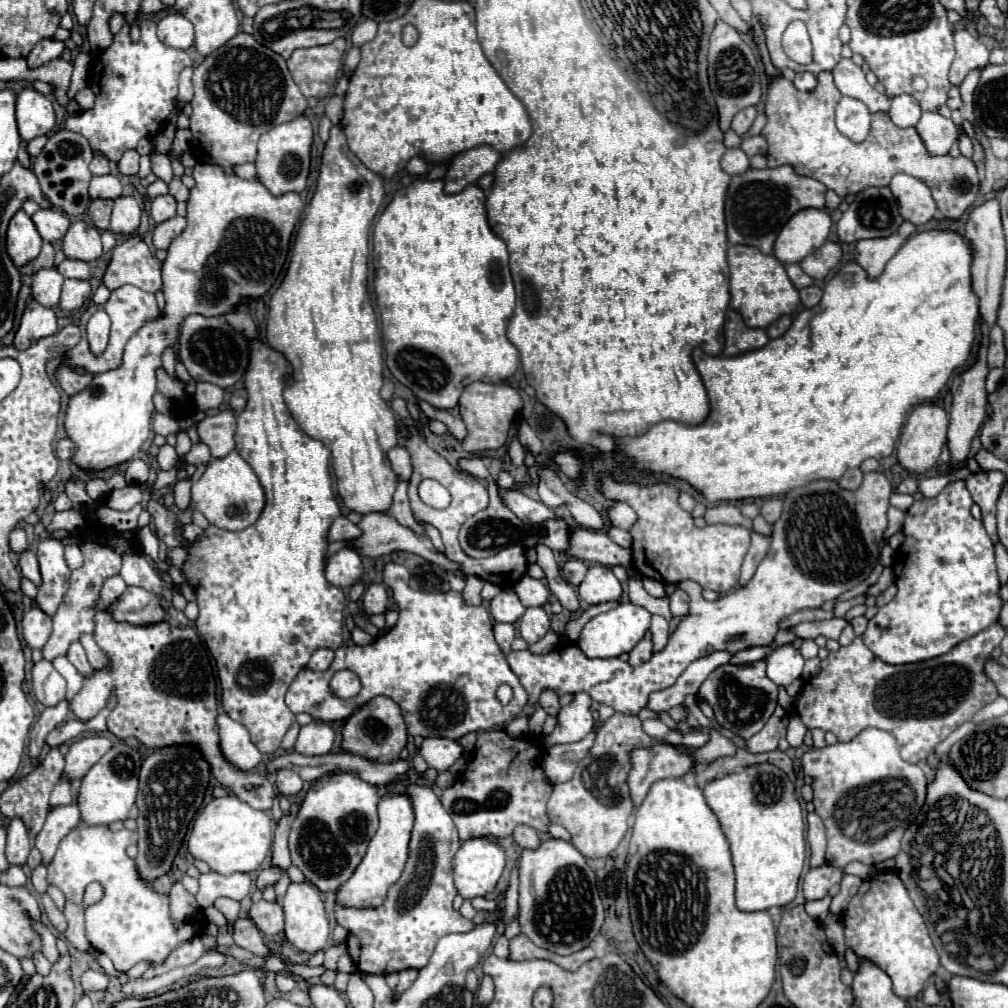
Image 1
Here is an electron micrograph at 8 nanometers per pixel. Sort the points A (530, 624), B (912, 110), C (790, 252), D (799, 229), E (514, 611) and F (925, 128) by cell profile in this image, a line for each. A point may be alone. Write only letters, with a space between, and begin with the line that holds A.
A
B
C D
E
F

